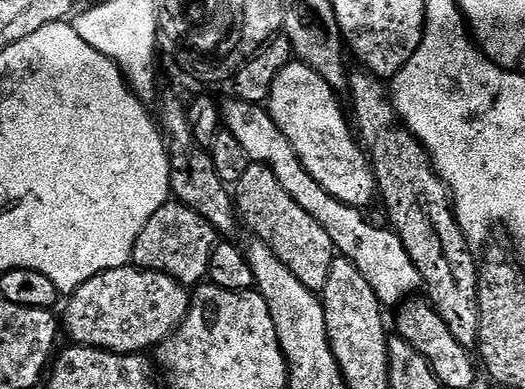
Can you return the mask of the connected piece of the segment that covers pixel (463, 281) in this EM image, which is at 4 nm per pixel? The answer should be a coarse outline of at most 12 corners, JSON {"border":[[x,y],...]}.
{"border":[[351,74],[376,191],[457,343],[478,342],[478,264],[385,82]]}

